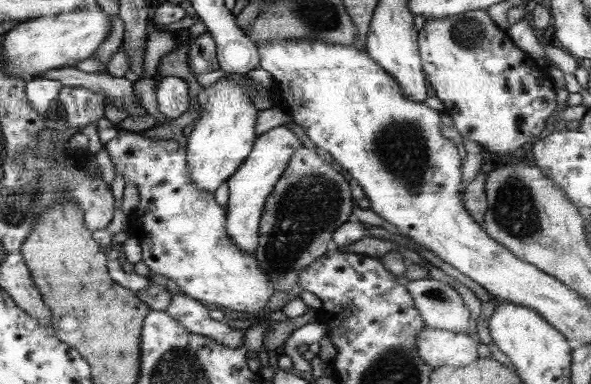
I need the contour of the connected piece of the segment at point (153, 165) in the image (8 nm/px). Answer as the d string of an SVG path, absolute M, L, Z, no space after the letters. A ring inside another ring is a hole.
M120 129L117 132L116 137L104 143L102 147L105 147L107 153L110 155L110 159L115 166L115 172L121 174L125 179L125 182L131 182L137 185L137 192L140 195L140 202L138 207L133 211L139 215L139 223L130 223L128 222L127 232L128 237L136 237L137 241L140 241L142 247L142 260L145 262L145 265L149 267L150 271L153 273L159 273L159 275L165 275L171 281L177 283L178 289L185 293L185 295L192 297L193 299L199 300L201 303L216 303L217 305L222 305L223 307L229 307L233 311L243 312L247 314L257 315L261 313L269 303L271 295L273 295L274 287L271 283L270 276L268 276L261 266L258 264L257 258L252 253L244 252L240 250L239 246L236 246L232 239L229 237L229 234L226 232L226 209L217 203L217 200L214 198L214 195L211 192L203 191L199 189L198 186L194 185L193 179L190 177L190 169L187 165L186 158L186 146L181 146L176 140L172 139L156 139L149 138L147 136L141 136L140 132L121 132Z

